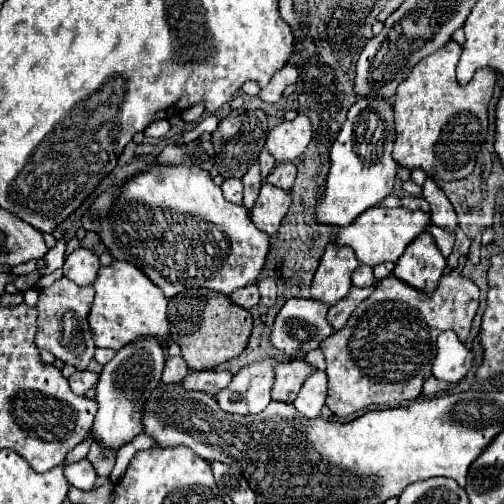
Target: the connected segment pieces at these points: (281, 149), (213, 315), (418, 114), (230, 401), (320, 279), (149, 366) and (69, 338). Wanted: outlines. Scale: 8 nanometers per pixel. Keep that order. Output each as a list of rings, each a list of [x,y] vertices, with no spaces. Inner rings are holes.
[[[299,114],[293,122],[281,122],[267,136],[267,150],[277,162],[293,162],[299,158],[313,138],[311,120],[307,114]]]
[[[189,290],[189,294],[179,294],[169,300],[169,310],[167,310],[167,320],[171,326],[171,340],[181,346],[181,354],[191,370],[207,370],[215,368],[235,356],[239,356],[247,348],[247,340],[253,328],[253,320],[249,310],[235,306],[225,294],[213,292],[213,290]]]
[[[451,40],[441,50],[433,52],[429,58],[423,58],[399,84],[393,102],[395,132],[397,132],[397,140],[393,146],[395,162],[409,170],[421,168],[425,170],[427,176],[435,180],[461,180],[469,176],[475,168],[477,154],[481,152],[481,144],[485,142],[487,128],[489,128],[487,110],[489,110],[489,100],[493,96],[495,72],[489,68],[477,70],[477,74],[467,86],[459,86],[455,80],[455,66],[459,56],[461,56],[461,46]]]
[[[265,358],[263,362],[249,364],[241,368],[229,386],[221,390],[215,400],[221,410],[229,414],[259,414],[271,402],[271,386],[273,386],[273,366],[277,358]]]
[[[331,242],[325,248],[325,254],[315,272],[311,298],[331,306],[339,302],[343,296],[347,296],[351,288],[351,274],[357,266],[359,262],[353,254],[353,248],[337,246],[335,242]]]
[[[147,336],[147,338],[137,338],[129,346],[123,346],[121,350],[117,350],[115,358],[107,362],[107,366],[103,366],[103,372],[99,374],[99,382],[97,382],[97,396],[95,396],[99,410],[95,414],[93,428],[89,430],[89,438],[93,438],[101,446],[101,452],[117,452],[121,446],[129,444],[137,434],[143,432],[143,408],[145,408],[145,402],[149,400],[149,394],[161,382],[163,364],[165,364],[163,342]]]
[[[69,278],[57,280],[49,288],[41,288],[39,292],[39,302],[37,302],[37,334],[35,334],[35,344],[37,348],[49,350],[55,358],[63,360],[65,364],[75,366],[77,370],[87,370],[87,366],[93,360],[95,344],[91,336],[91,328],[87,322],[87,314],[93,304],[95,290],[93,286],[77,286]]]

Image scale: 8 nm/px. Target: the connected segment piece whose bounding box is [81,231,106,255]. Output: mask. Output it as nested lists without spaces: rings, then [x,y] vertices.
[[[92,231],[86,233],[85,238],[81,241],[81,247],[89,248],[97,255],[101,255],[106,250],[99,236],[97,236],[97,234]]]

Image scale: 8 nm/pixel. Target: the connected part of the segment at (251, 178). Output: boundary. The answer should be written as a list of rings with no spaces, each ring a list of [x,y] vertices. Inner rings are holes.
[[[255,162],[251,166],[251,170],[247,170],[247,174],[241,178],[243,180],[243,186],[245,186],[245,192],[243,192],[243,206],[247,210],[251,210],[255,206],[255,200],[257,200],[257,194],[259,194],[259,188],[261,188],[261,170],[259,170],[259,162]]]

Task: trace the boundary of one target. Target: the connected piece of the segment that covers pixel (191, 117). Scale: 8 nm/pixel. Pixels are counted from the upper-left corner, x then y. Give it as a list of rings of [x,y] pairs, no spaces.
[[[199,102],[199,104],[193,104],[191,108],[183,110],[181,112],[181,118],[185,122],[199,122],[203,118],[203,114],[205,114],[205,106],[203,106],[203,102]]]

